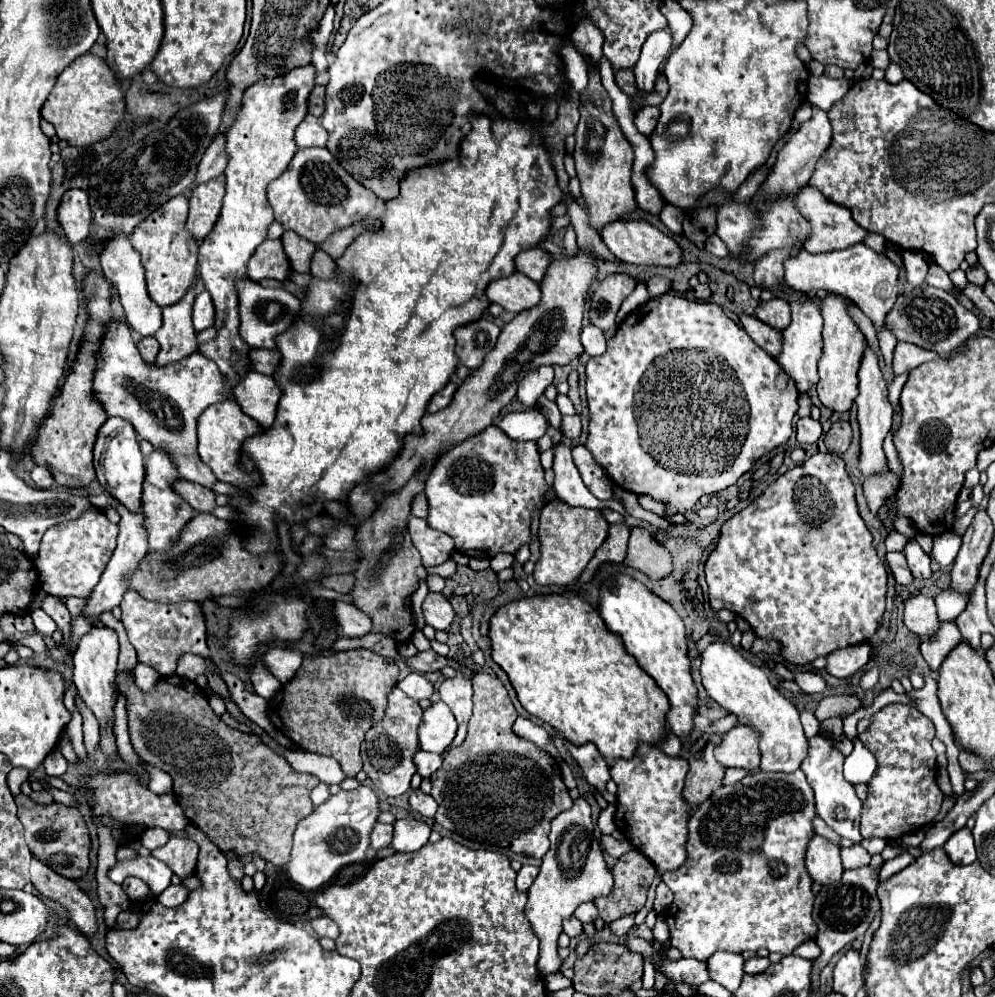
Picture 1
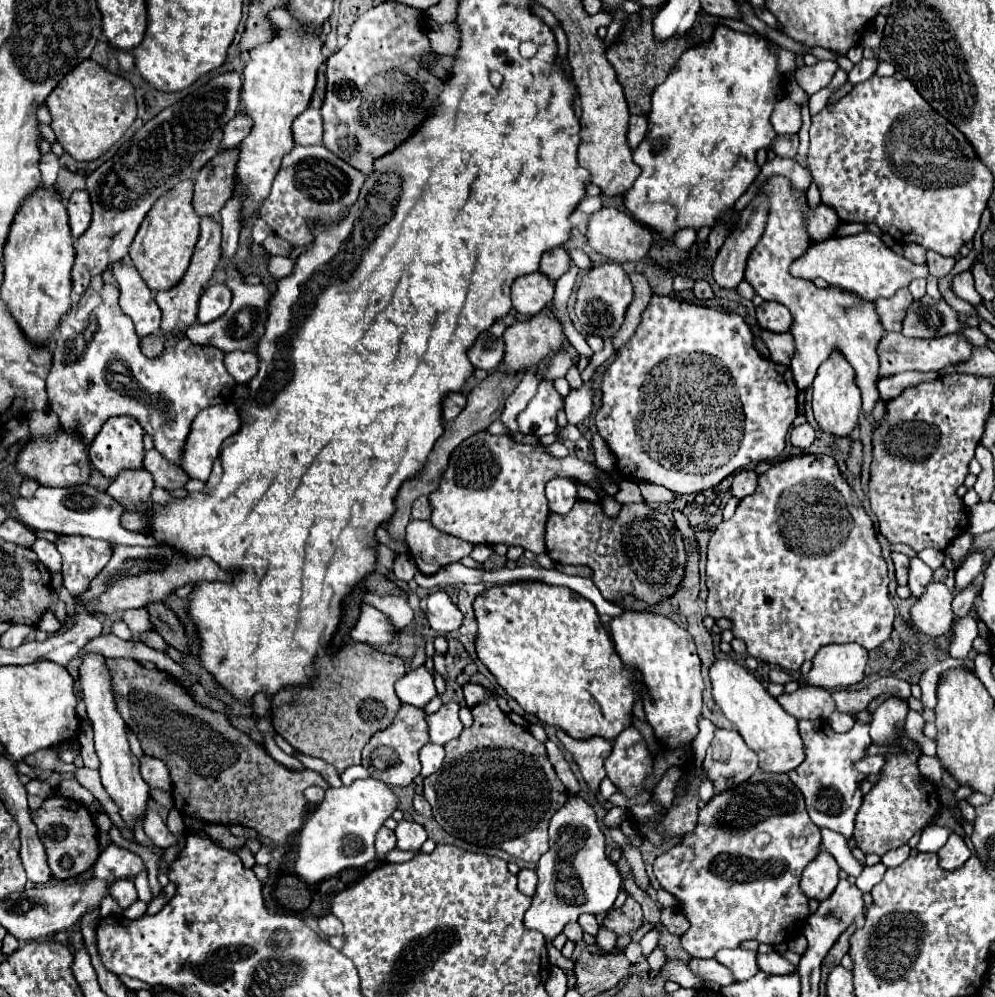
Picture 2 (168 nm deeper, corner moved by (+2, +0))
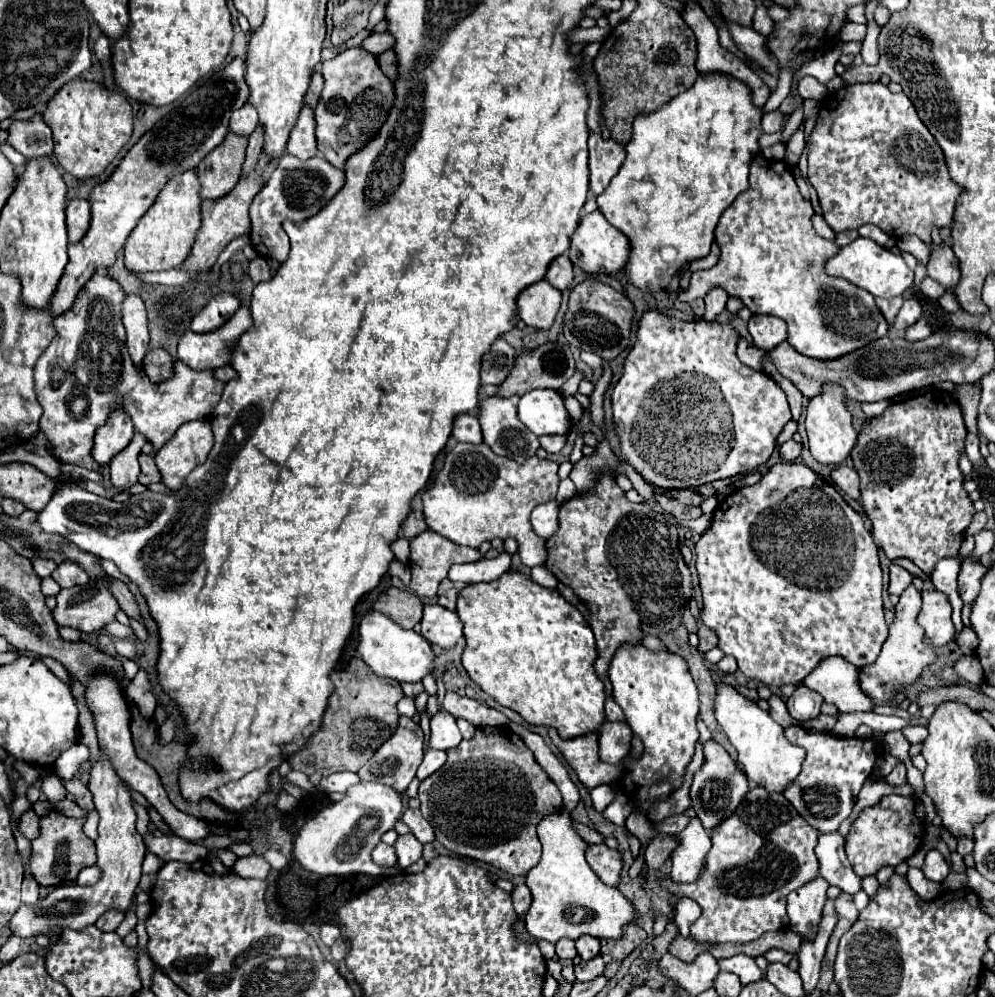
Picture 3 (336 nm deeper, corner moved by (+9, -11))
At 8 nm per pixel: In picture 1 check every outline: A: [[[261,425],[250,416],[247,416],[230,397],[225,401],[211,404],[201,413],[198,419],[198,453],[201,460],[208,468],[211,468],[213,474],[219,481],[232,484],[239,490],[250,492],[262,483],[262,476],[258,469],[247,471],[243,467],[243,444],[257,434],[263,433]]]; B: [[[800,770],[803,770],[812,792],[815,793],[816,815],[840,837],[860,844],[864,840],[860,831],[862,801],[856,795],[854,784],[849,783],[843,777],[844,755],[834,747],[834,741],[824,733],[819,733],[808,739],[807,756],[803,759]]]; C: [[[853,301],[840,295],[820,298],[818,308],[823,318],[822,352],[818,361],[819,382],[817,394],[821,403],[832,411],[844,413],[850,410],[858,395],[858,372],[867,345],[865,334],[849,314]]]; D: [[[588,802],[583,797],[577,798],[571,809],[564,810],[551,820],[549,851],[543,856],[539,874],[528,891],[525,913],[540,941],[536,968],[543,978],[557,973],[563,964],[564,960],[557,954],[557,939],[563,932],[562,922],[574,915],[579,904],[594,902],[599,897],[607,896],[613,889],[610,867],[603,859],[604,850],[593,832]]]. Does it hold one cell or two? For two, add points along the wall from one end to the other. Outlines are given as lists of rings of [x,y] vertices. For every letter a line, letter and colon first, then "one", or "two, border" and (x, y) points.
A: one
B: one
C: one
D: one

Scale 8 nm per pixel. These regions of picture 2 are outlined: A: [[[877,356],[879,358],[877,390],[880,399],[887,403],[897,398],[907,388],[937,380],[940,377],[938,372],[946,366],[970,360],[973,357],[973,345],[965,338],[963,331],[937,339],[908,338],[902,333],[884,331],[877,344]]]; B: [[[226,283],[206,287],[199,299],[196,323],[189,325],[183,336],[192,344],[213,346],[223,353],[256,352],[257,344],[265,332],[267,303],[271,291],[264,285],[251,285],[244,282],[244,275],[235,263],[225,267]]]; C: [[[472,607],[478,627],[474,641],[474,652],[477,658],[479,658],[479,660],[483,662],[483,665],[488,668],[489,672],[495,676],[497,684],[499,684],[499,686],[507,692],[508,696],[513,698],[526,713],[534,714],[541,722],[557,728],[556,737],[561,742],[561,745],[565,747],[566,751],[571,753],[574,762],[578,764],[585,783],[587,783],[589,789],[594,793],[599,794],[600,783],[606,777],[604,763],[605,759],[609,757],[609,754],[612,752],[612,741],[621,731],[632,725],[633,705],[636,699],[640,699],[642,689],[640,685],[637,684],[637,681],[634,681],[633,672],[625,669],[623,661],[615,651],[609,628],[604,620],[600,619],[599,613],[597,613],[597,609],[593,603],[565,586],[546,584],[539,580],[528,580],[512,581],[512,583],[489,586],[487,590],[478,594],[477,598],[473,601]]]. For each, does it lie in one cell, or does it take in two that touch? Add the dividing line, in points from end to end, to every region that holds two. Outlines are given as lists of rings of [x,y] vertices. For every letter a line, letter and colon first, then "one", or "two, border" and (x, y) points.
A: two, border (937, 373), (935, 371), (919, 372), (916, 370), (905, 370), (879, 379)
B: two, border (226, 283), (231, 293), (231, 300), (224, 313), (207, 323), (197, 322)
C: two, border (557, 729), (562, 729), (577, 739), (600, 735), (611, 741)

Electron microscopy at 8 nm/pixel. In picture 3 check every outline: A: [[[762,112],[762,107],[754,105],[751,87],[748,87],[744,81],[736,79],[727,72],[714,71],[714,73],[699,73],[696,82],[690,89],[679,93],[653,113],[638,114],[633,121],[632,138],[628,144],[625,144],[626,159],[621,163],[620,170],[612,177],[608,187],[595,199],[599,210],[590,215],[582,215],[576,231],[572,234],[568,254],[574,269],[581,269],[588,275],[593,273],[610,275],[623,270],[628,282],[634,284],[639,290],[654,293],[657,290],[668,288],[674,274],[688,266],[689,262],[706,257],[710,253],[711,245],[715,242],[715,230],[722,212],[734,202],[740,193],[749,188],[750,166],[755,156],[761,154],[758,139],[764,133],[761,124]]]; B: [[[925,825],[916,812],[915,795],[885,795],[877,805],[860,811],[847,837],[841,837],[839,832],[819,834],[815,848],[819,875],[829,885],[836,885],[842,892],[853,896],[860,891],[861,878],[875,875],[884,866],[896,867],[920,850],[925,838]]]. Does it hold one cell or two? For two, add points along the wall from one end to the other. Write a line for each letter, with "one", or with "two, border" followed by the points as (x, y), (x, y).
A: two, border (599, 209), (603, 216), (629, 240), (629, 257), (625, 263), (624, 270)
B: two, border (845, 838), (844, 852), (847, 861), (851, 869), (860, 878)

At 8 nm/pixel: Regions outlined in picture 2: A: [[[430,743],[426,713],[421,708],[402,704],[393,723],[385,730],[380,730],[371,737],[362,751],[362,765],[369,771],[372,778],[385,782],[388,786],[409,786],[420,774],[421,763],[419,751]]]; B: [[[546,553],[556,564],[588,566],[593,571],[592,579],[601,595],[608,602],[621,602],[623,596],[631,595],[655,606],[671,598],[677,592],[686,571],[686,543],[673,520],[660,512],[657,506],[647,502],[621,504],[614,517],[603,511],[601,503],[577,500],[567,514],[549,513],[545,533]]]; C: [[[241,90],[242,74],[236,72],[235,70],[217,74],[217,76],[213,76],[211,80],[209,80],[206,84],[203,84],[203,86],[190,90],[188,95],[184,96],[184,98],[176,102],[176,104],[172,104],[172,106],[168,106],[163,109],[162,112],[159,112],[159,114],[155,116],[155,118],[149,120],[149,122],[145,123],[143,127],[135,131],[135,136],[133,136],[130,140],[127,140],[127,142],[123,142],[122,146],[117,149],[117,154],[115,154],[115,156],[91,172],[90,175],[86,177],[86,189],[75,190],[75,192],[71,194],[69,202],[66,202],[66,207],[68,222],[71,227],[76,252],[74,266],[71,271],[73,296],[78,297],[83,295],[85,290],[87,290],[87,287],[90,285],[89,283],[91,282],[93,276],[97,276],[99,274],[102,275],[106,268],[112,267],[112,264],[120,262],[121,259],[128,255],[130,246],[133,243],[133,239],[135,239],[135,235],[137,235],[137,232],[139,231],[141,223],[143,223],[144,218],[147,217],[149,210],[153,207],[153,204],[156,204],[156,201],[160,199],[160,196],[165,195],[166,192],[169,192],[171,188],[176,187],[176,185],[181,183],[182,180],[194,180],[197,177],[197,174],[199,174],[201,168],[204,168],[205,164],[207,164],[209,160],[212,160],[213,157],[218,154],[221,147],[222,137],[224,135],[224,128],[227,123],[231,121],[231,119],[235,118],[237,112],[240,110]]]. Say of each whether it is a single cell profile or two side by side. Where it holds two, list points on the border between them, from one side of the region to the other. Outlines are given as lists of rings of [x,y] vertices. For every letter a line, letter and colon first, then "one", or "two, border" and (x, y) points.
A: one
B: one
C: two, border (86, 189), (90, 199), (91, 219), (84, 232), (74, 239)

